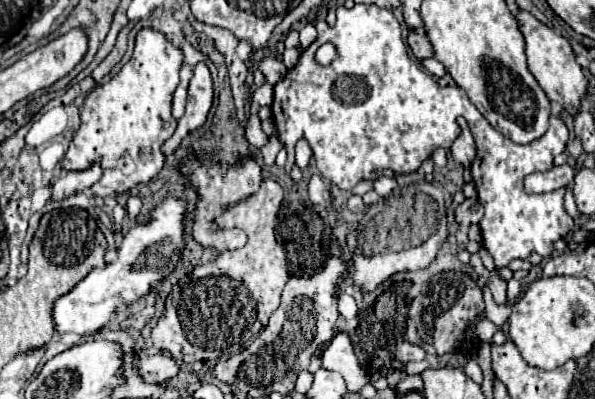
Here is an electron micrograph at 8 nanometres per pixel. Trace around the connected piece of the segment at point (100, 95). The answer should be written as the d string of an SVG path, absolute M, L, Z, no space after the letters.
M140 29L136 33L136 45L130 61L104 85L96 87L92 93L86 95L84 105L80 107L80 129L74 133L70 147L62 159L62 167L68 171L82 171L88 169L92 163L100 163L104 169L102 179L94 185L94 195L108 197L130 191L138 183L148 183L158 175L158 171L164 165L164 155L160 151L160 145L174 133L176 119L170 113L172 105L172 93L178 87L178 71L182 67L184 55L182 49L172 45L162 33L154 29Z

